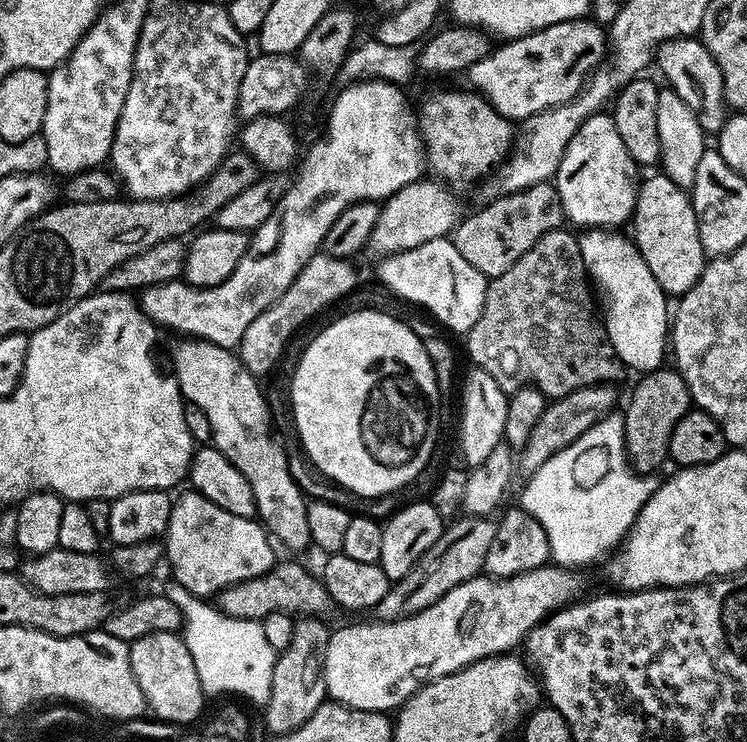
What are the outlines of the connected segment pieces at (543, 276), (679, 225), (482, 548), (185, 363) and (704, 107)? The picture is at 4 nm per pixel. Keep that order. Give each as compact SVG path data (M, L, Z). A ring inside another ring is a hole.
M558 227L542 234L506 274L489 279L486 302L478 322L466 334L468 356L481 372L490 374L500 389L511 394L520 388L537 388L545 398L566 396L576 390L595 384L612 384L626 372L614 346L604 329L604 321L598 315L594 288L586 266L582 262L582 250L575 235Z
M663 174L648 176L639 181L636 189L636 209L630 221L631 235L634 237L650 274L658 278L658 286L669 297L686 295L700 281L704 273L706 257L702 242L698 238L698 222L694 214L692 197L685 189L678 187Z
M464 514L453 519L441 532L438 542L434 542L430 550L426 550L424 557L402 579L395 581L389 587L386 598L382 598L382 602L378 602L378 606L374 609L375 619L377 621L401 620L404 616L413 616L423 608L438 602L438 598L454 590L454 586L481 575L495 533L496 520L487 516Z
M184 338L179 342L181 344L172 352L171 371L180 388L180 395L187 403L200 407L206 418L210 418L211 443L222 455L230 458L230 462L234 462L234 466L244 475L246 482L250 482L250 490L254 490L256 516L260 523L292 552L300 552L304 547L309 547L312 544L310 526L306 522L309 501L304 500L295 478L292 477L292 468L288 465L288 456L284 453L283 446L272 437L272 424L268 421L268 404L264 401L263 390L260 389L261 381L246 370L239 355L231 348L223 348L195 338Z
M696 36L667 40L656 49L654 64L655 67L660 67L661 74L668 79L665 80L667 87L674 89L678 98L682 98L682 102L686 102L686 106L694 110L698 117L698 126L702 126L705 134L718 134L730 109L724 102L722 70L718 62L714 62L710 50L706 50L704 43Z

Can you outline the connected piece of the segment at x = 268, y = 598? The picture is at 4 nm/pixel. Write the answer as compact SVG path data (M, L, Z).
M283 560L273 564L272 569L265 576L250 578L246 582L238 582L234 586L223 588L215 597L215 607L230 618L261 622L275 612L307 614L309 617L319 618L327 617L327 612L333 611L334 605L323 579L319 575L311 576L302 565L295 564L292 560Z

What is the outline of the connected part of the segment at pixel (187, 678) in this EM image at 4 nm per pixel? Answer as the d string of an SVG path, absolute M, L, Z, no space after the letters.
M174 632L146 634L146 638L131 641L128 653L147 711L153 712L151 715L157 721L185 726L199 718L206 693L198 678L198 670L194 670L194 658L190 658L183 635Z

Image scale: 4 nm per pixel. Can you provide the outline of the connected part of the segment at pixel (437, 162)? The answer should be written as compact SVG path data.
M461 88L432 92L421 102L420 108L418 104L420 137L424 139L427 167L431 171L433 168L441 181L452 186L499 169L508 159L514 139L513 121L494 110L480 93Z

